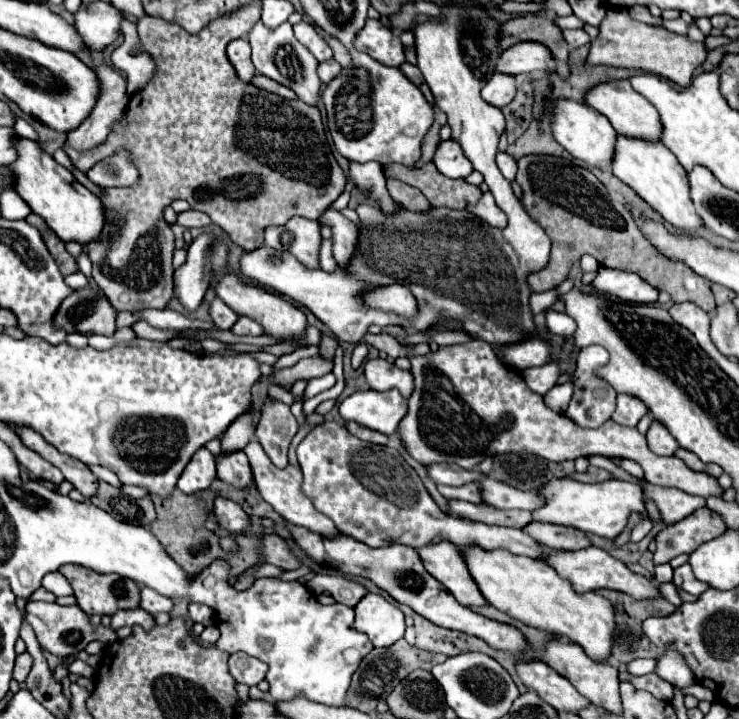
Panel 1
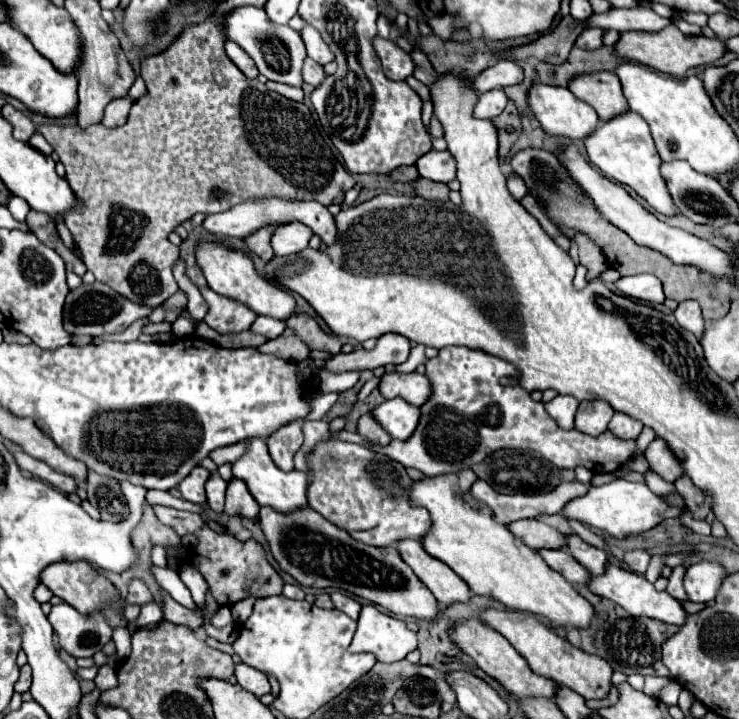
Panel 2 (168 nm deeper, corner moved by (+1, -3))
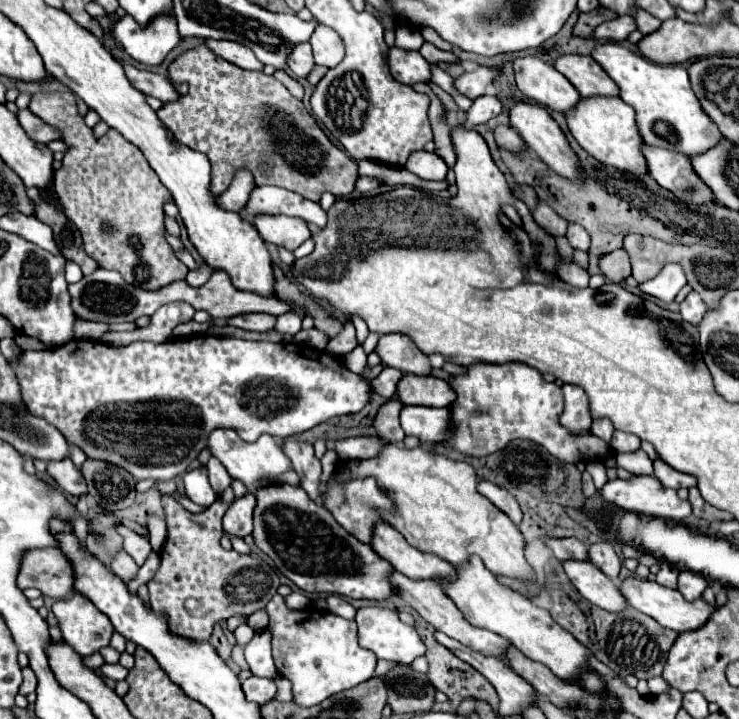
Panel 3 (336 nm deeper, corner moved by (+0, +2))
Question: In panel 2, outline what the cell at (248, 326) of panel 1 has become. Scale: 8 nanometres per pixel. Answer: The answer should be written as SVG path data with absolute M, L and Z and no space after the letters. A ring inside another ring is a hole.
M259 316L253 326L251 326L251 332L257 332L257 334L263 334L267 338L277 338L283 334L285 330L285 322L283 320L275 320L271 316Z

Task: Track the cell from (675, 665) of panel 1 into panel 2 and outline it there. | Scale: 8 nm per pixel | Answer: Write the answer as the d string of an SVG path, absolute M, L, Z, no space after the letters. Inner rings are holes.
M647 676L647 678L645 678L643 692L649 694L649 696L657 696L659 690L661 690L665 684L669 684L669 682L671 682L669 678L655 678L655 676Z

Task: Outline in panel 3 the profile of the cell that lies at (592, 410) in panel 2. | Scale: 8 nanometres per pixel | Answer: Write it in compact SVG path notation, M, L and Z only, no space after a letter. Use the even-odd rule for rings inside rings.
M604 417L604 419L594 419L590 431L592 431L594 435L610 441L610 437L612 437L612 433L614 433L614 425L612 425L612 421L606 419L606 417Z

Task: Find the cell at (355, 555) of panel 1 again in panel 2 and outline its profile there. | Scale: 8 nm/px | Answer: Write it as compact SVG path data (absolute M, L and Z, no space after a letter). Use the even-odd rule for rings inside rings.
M261 508L259 524L275 562L283 572L293 576L299 586L345 590L399 616L423 620L437 616L439 608L433 594L429 594L425 584L401 562L393 546L375 548L361 544L313 508L301 508L301 512L293 512L293 516L281 516L281 512L273 512L273 508Z

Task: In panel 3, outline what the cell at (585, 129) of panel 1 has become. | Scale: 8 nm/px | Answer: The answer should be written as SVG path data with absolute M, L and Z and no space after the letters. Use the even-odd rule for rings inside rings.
M538 57L516 59L514 73L522 95L540 107L548 107L566 115L582 99L578 91L566 83L566 79L562 79L562 75L552 65L544 63Z

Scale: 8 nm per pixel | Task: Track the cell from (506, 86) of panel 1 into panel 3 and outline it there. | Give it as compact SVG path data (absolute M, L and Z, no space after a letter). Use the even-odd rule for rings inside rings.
M482 95L474 101L474 105L466 113L466 123L470 127L476 127L480 123L488 123L492 117L498 117L502 113L502 103L496 95Z

